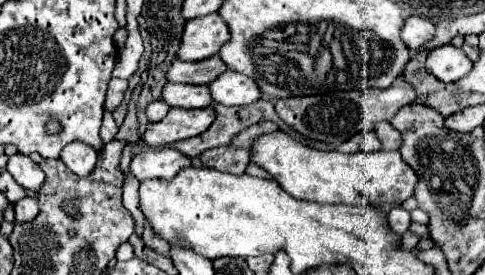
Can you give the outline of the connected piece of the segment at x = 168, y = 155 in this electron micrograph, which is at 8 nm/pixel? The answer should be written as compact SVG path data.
M151 148L147 152L141 152L137 156L133 156L133 160L129 162L129 172L139 180L149 180L149 178L161 178L161 180L171 180L175 178L175 174L189 166L191 160L185 158L183 154L179 154L173 148Z

